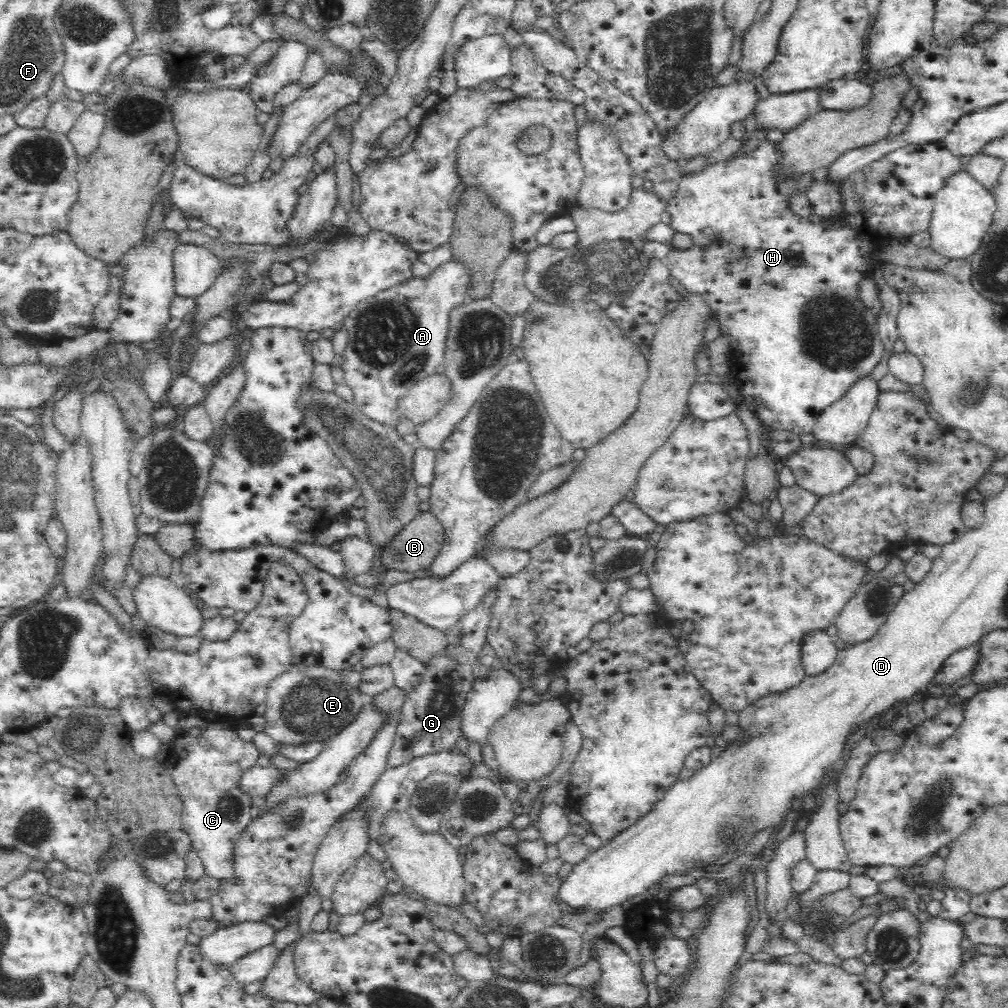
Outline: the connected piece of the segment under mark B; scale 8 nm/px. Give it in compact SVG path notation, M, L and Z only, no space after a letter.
M422 511L386 546L382 563L408 573L428 569L440 553L444 538L440 521L430 511Z

